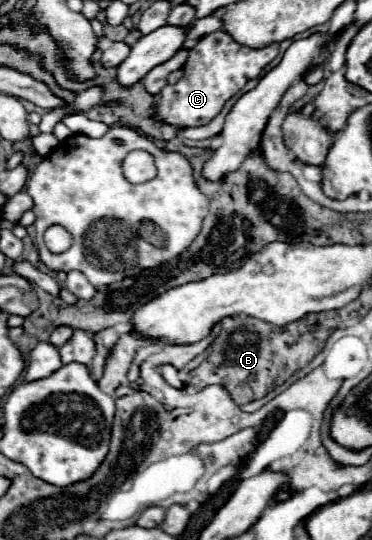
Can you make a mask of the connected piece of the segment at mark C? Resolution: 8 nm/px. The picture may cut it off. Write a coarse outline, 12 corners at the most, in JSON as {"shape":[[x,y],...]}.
{"shape":[[225,30],[197,42],[157,118],[201,126],[279,54]]}

